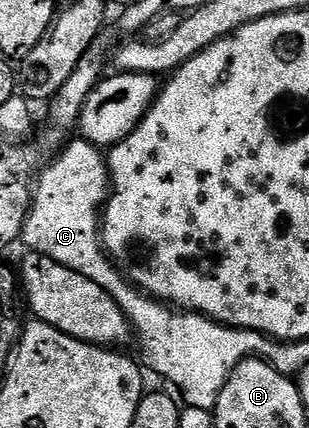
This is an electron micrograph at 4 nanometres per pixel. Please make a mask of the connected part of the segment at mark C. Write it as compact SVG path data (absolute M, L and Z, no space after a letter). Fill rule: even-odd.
M75 139L46 170L44 169L37 174L36 184L32 189L30 211L22 228L21 244L26 244L25 248L29 252L56 259L56 263L84 275L84 279L92 279L92 283L97 283L99 287L104 287L104 291L108 291L108 295L116 299L120 311L124 311L124 315L130 320L130 328L136 334L136 339L138 337L142 343L142 353L146 356L151 371L156 376L163 377L168 384L175 385L182 392L183 402L186 400L194 409L213 410L216 399L220 399L220 391L224 391L224 383L228 383L232 371L249 357L261 357L279 367L285 366L286 353L282 350L285 348L263 333L251 329L234 329L231 325L221 325L219 321L205 317L203 313L183 311L158 300L157 297L143 293L126 280L102 248L100 214L110 191L110 171L107 158L99 146Z

